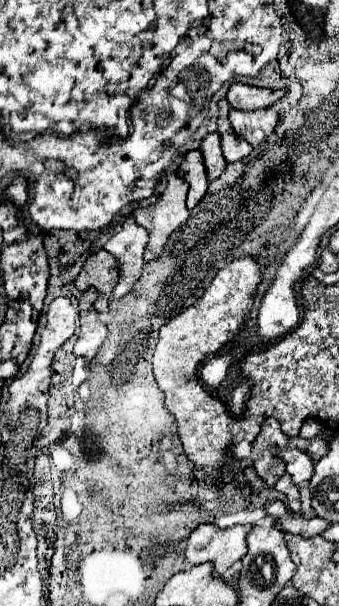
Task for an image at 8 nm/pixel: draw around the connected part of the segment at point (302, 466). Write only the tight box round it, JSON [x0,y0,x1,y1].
[275,447,313,485]

